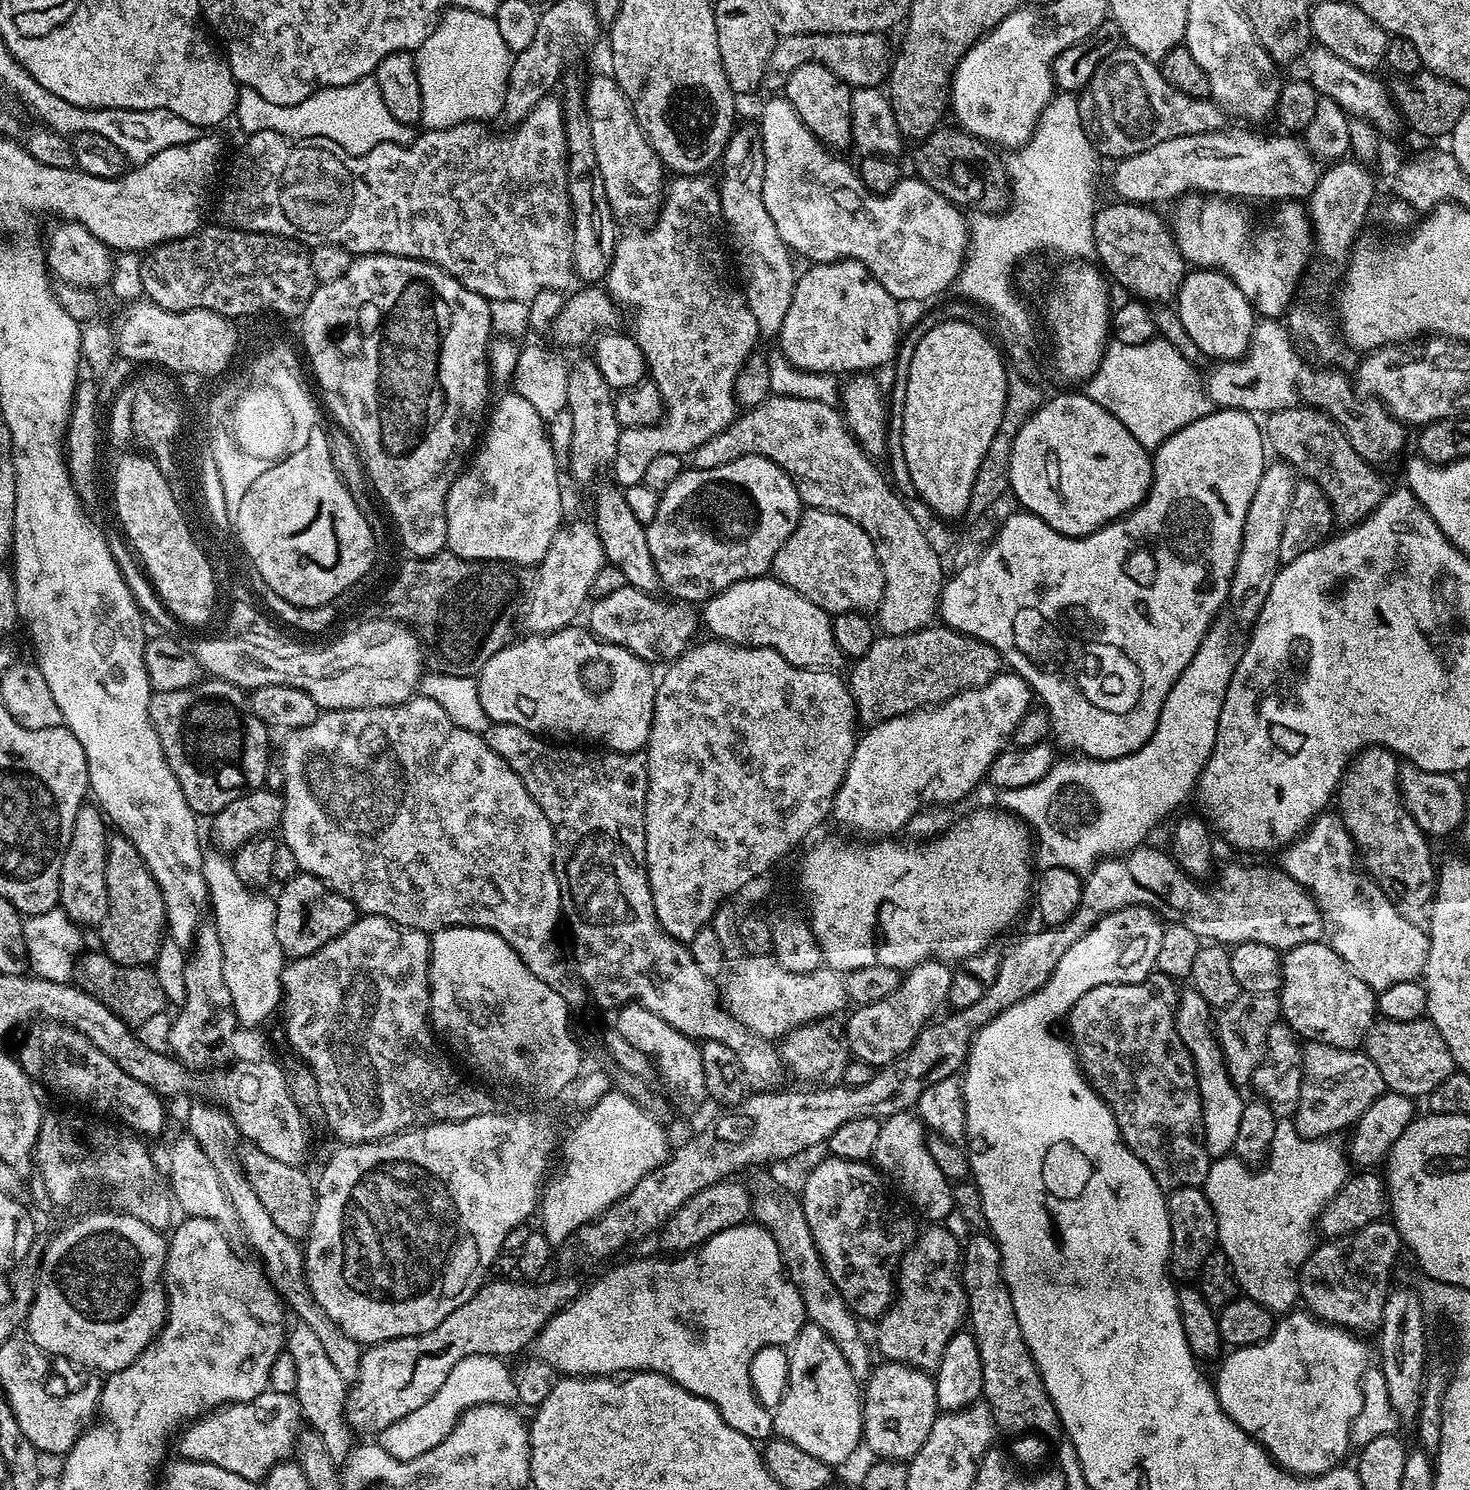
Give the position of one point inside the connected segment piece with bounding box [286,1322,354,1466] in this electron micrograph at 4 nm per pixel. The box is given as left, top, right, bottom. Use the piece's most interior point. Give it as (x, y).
(322, 1393)

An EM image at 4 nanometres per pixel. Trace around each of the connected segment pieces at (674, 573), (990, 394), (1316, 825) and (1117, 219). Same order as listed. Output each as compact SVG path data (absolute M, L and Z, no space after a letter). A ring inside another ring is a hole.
M764 456L734 458L734 462L726 462L726 466L714 466L714 470L702 470L701 468L691 466L685 467L684 471L678 474L678 478L674 478L674 482L670 482L670 486L666 486L666 490L660 493L658 514L654 514L654 522L650 522L646 526L648 541L650 542L650 558L654 558L654 566L658 570L658 578L663 591L665 593L668 591L672 595L669 597L675 598L680 602L697 602L696 600L707 602L712 597L717 596L718 593L727 590L731 584L737 584L743 580L752 580L756 576L765 575L771 569L782 542L786 542L786 538L790 538L790 534L794 534L801 515L802 501L798 490L794 486L794 482L777 464L770 462Z
M942 320L918 342L914 358L910 358L910 378L906 382L906 402L902 414L902 450L910 482L920 497L940 518L952 522L955 516L969 511L975 476L982 465L990 439L988 404L1003 406L1008 400L1009 369L983 327L967 320Z
M1321 814L1279 853L1279 867L1294 882L1298 882L1303 888L1312 893L1312 900L1316 903L1316 909L1324 920L1326 943L1341 956L1370 986L1375 993L1386 990L1394 982L1410 982L1420 980L1422 973L1428 967L1428 934L1423 927L1415 923L1415 919L1403 916L1398 909L1386 898L1386 894L1380 889L1375 880L1362 870L1361 861L1358 859L1358 849L1355 840L1345 827L1344 821L1339 815Z
M1115 203L1108 204L1105 208L1103 205L1094 218L1095 259L1100 259L1101 262L1099 261L1099 263L1102 265L1103 271L1113 281L1116 279L1133 297L1144 302L1175 301L1186 275L1186 261L1176 244L1176 237L1173 236L1172 229L1166 223L1165 217L1163 220L1158 213L1152 212L1156 210L1142 204Z

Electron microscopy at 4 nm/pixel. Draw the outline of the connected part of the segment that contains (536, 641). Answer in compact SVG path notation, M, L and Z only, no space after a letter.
M569 626L567 628L559 628L556 632L544 634L528 634L523 638L517 639L515 642L509 642L505 648L498 650L498 654L494 654L494 658L490 658L490 662L486 662L486 666L482 666L482 670L478 674L479 698L482 702L482 708L486 710L489 721L493 724L513 724L514 726L522 726L527 732L539 734L544 738L564 738L560 736L577 736L577 741L588 742L584 740L593 740L593 745L603 746L605 749L613 752L638 752L647 745L650 738L650 726L654 718L654 698L656 697L657 677L652 677L649 661L643 660L635 656L630 650L626 650L617 644L608 644L605 640L600 640L597 636L592 635L587 627Z

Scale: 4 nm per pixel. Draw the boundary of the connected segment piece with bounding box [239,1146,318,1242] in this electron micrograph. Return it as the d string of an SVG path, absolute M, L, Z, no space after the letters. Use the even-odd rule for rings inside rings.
M244 1146L239 1149L240 1163L244 1165L244 1173L254 1186L254 1192L262 1201L262 1206L273 1220L274 1226L286 1234L286 1238L300 1242L311 1233L314 1214L316 1213L317 1185L303 1171L303 1167L278 1162L278 1158L270 1158L270 1154L262 1154L255 1146Z

